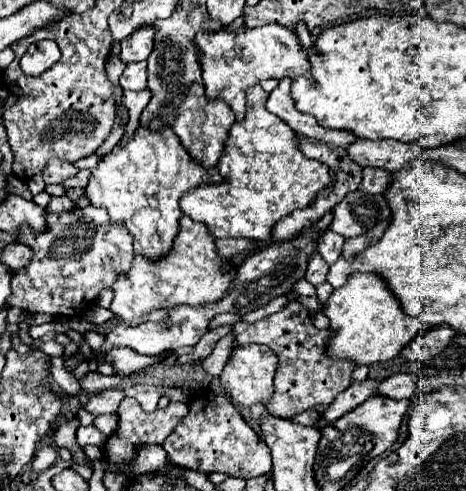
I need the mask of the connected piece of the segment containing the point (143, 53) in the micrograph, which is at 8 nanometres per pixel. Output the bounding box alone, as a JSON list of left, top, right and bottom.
[120,26,154,64]

